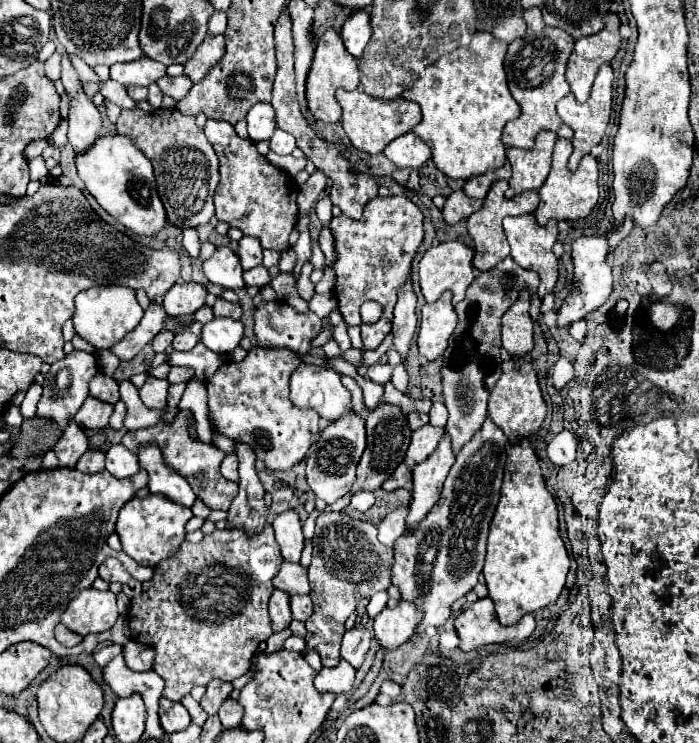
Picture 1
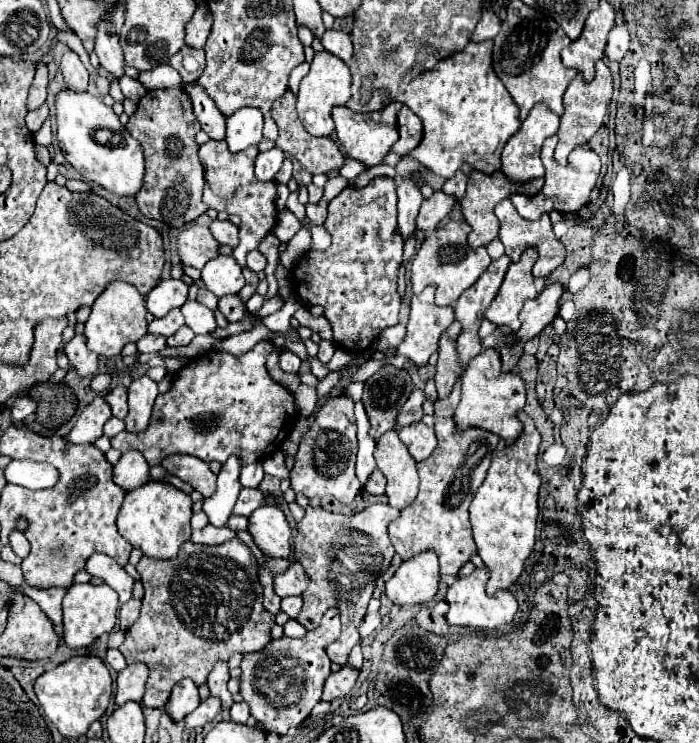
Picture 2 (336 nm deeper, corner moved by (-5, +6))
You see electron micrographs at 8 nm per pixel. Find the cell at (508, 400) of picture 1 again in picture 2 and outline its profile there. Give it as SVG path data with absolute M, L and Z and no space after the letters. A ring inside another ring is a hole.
M488 349L474 357L462 375L462 395L460 403L454 411L456 431L462 433L470 427L486 429L490 433L496 433L506 443L516 441L516 437L522 433L522 423L516 417L516 411L522 409L526 403L526 389L524 381L514 373L500 371L500 355L494 349Z

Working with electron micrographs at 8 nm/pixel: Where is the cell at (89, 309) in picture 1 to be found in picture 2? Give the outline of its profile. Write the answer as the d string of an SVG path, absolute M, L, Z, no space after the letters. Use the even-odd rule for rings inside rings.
M110 283L108 289L94 301L92 313L84 325L84 335L88 349L94 351L96 355L104 357L114 357L120 355L122 347L126 343L136 343L148 333L148 323L146 323L146 307L144 307L144 297L132 289L128 283Z

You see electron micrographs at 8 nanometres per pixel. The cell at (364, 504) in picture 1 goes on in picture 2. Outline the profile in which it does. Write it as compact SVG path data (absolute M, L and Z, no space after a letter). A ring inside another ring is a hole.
M358 401L354 407L356 425L358 425L358 463L356 463L356 475L364 483L368 481L368 473L376 467L374 463L374 439L370 437L370 421L366 417L366 411L362 403Z

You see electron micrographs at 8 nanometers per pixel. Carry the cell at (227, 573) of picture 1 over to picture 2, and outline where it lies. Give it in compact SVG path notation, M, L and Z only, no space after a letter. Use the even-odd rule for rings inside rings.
M232 539L218 547L186 541L174 559L164 561L154 557L142 557L136 565L136 571L142 577L140 581L146 593L142 599L140 617L126 631L126 639L124 645L120 645L120 651L124 651L128 665L144 663L150 669L146 695L142 699L142 703L150 709L162 707L170 697L172 687L180 679L188 677L196 685L202 685L206 683L208 673L214 669L216 661L228 661L234 653L252 653L268 645L268 641L272 639L270 629L274 625L274 615L268 613L262 605L256 559L240 539Z

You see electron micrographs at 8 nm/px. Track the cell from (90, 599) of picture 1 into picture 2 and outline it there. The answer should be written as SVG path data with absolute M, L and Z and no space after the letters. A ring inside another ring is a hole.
M72 585L62 601L64 611L64 645L70 649L80 649L92 645L100 635L110 633L116 625L118 595L108 585Z

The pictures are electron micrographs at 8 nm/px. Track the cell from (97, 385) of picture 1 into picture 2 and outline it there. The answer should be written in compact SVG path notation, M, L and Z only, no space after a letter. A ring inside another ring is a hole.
M116 387L116 389L108 391L104 399L110 405L114 417L118 417L118 419L126 417L126 411L128 411L128 405L126 405L126 387Z

